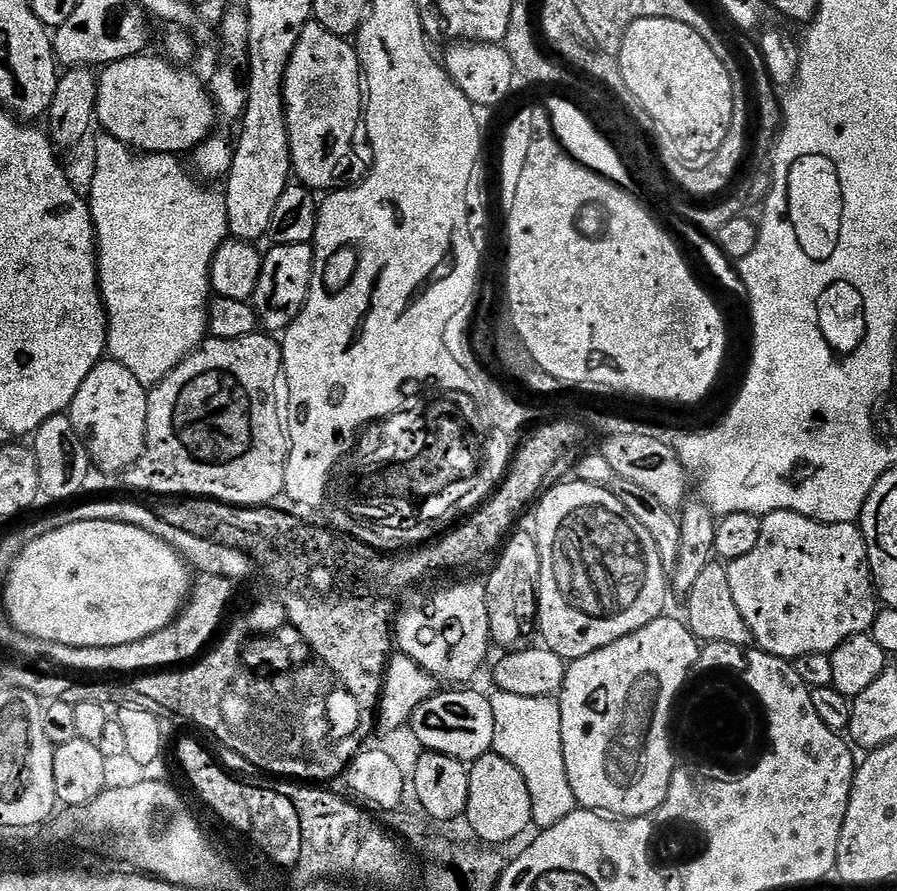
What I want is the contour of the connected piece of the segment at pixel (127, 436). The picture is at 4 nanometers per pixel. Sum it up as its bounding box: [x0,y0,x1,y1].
[66,358,149,473]

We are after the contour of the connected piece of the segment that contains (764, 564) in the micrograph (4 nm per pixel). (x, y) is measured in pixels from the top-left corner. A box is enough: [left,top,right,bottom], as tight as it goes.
[727,512,878,662]

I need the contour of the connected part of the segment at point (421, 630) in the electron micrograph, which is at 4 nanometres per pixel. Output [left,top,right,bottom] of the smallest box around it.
[394,579,490,686]

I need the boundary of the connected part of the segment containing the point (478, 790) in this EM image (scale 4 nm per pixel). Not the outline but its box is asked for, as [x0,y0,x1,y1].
[464,750,533,846]

